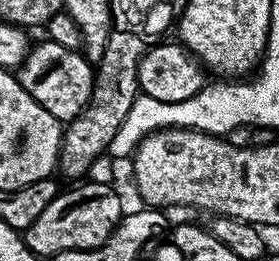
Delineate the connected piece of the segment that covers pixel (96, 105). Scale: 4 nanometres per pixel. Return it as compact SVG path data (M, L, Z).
M113 18L104 55L94 67L92 102L62 131L58 171L72 179L68 181L80 181L87 176L84 174L95 165L100 154L103 156L107 152L110 141L114 141L114 133L118 133L118 125L126 121L130 105L134 105L137 95L141 94L138 86L138 61L147 51L148 43L145 41L134 27L128 27L128 23L120 23Z

